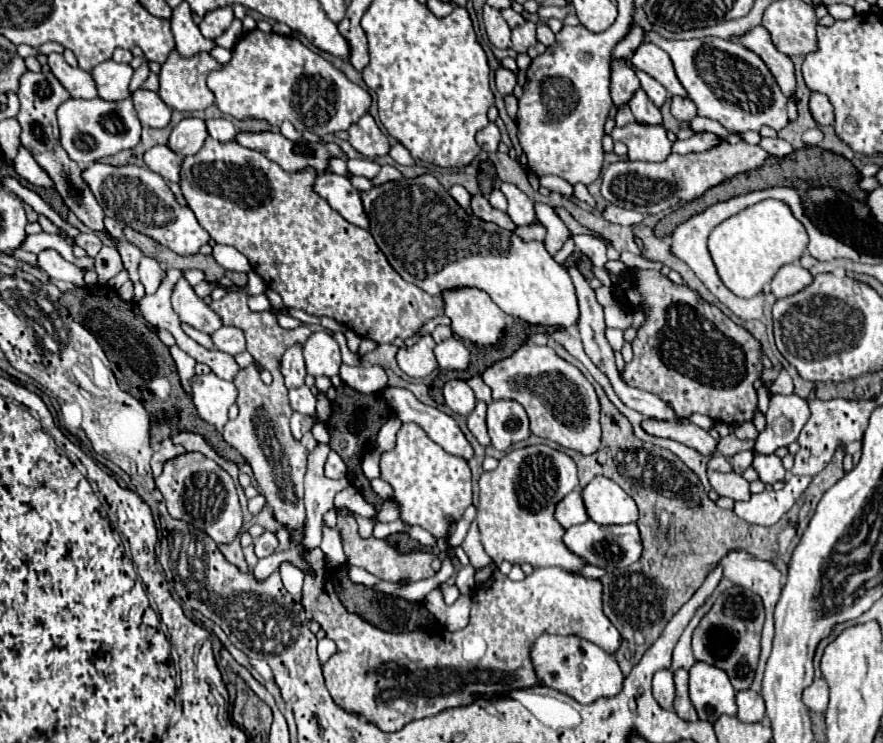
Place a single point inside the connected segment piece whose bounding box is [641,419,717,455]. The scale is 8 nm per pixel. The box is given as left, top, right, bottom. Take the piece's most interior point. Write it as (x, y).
(687, 433)

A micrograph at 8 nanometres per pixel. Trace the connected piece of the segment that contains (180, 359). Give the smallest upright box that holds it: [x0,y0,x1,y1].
[171,347,195,393]

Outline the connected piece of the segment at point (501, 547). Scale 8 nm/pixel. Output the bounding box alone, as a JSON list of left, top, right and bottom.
[477,445,585,571]

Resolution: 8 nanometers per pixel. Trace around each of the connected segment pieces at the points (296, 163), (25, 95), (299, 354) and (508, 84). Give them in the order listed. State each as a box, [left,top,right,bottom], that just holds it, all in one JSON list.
[[235,131,343,173],[17,71,105,231],[281,343,307,389],[495,67,517,95]]

